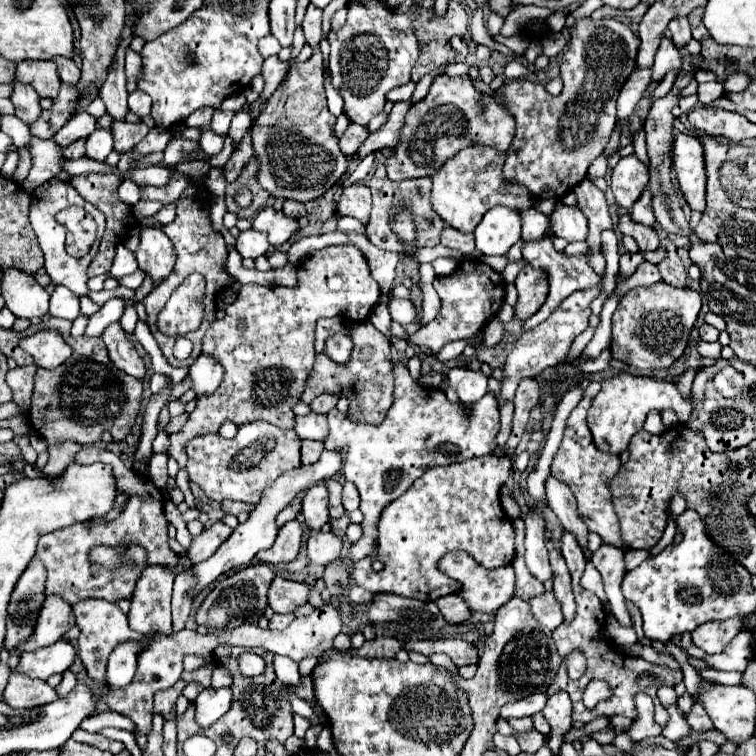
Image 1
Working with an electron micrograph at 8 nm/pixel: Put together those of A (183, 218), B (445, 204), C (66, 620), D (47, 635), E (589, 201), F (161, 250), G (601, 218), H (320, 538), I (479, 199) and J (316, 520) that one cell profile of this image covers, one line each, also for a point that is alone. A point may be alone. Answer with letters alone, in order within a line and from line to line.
A
B I
C D
E G
F
H
J

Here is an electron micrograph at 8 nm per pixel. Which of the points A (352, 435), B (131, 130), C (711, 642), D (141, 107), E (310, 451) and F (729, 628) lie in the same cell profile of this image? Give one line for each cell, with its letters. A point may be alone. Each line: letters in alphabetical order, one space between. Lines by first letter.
A
B
C F
D
E

